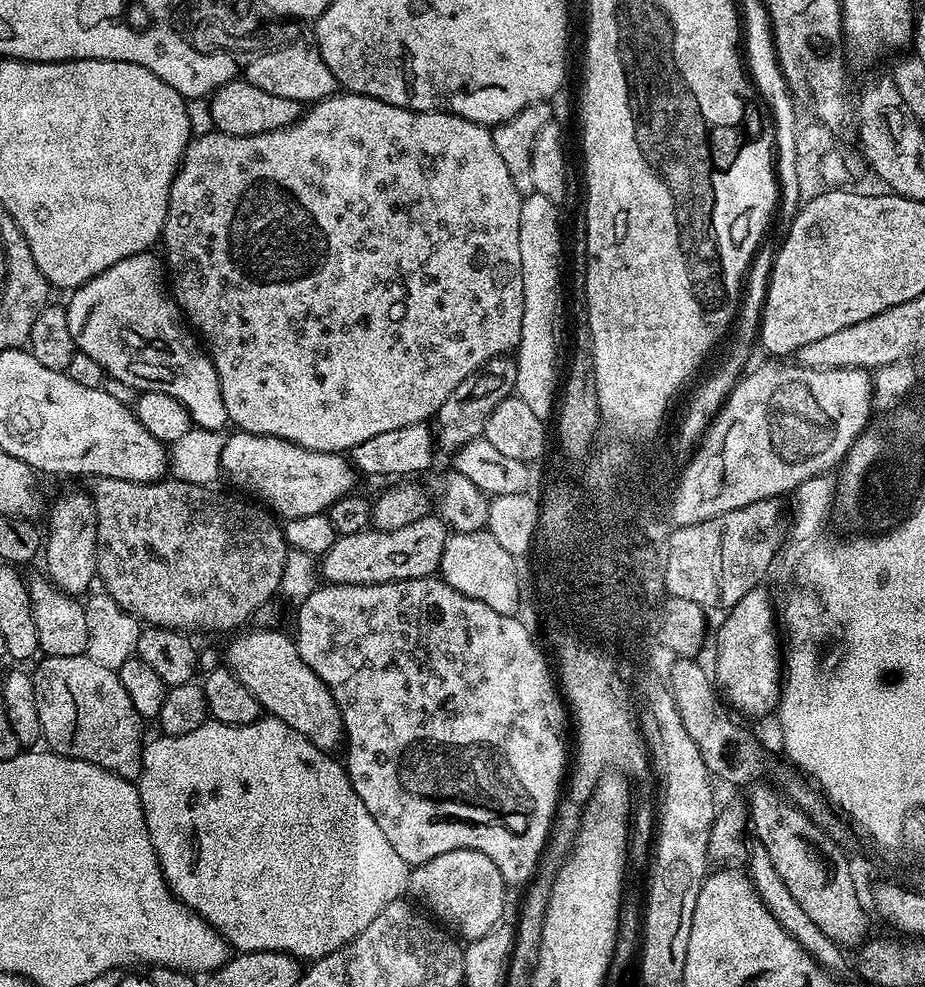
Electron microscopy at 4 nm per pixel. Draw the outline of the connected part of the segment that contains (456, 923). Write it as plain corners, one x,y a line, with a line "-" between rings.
469,848
447,851
446,854
436,855
426,863
415,865
409,871
408,890
410,894
412,892
422,900
438,916
436,918
441,923
447,927
456,928
464,936
463,939
467,941
477,940
503,919
506,885
502,874
498,871
498,866
494,865
494,862
481,851

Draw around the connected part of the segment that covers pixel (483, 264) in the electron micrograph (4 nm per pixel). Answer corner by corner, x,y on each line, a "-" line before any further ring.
337,94
337,95
334,95
334,96
327,96
327,98
325,98
325,99
324,99
324,100
317,100
317,101
316,101
316,103
315,103
315,104
313,104
313,105
311,105
311,107
309,107
309,108
308,108
308,109
307,109
307,111
305,111
305,112
304,112
304,113
303,113
303,115
301,115
301,117
300,117
300,119
299,119
299,120
297,120
297,121
296,121
296,123
295,123
295,124
291,124
291,125
290,125
290,126
286,126
286,127
285,127
285,128
283,128
283,129
282,129
282,130
270,130
270,131
269,131
269,132
263,132
263,133
262,133
262,134
254,134
254,135
253,135
253,136
227,136
227,135
226,135
226,134
225,134
225,133
224,133
224,132
218,132
218,131
215,131
215,130
214,130
214,131
213,131
213,132
211,132
211,133
210,133
210,134
206,134
206,135
205,135
205,136
197,136
197,137
195,137
195,138
193,138
193,139
191,139
191,140
189,140
189,142
188,142
188,148
187,148
187,149
186,149
186,151
185,151
185,152
184,152
184,158
183,158
183,160
181,160
181,161
180,161
180,166
179,166
179,168
177,168
177,169
176,169
176,177
174,177
174,178
173,178
173,180
172,180
172,189
171,189
171,190
170,190
170,194
169,194
169,195
168,195
168,209
167,209
167,210
166,210
166,222
165,222
165,223
164,223
164,231
163,231
163,233
162,233
162,245
163,245
163,244
164,244
164,252
163,252
163,251
162,251
162,256
163,256
163,259
164,259
164,260
165,260
165,261
166,261
166,276
167,276
167,279
168,279
168,280
169,280
169,281
170,281
170,291
171,291
171,294
172,294
172,298
173,298
173,300
175,300
175,302
176,302
176,305
177,305
177,306
179,306
179,308
180,308
180,311
181,311
181,312
183,312
183,313
184,313
184,318
185,318
185,321
187,321
187,323
188,323
188,324
189,324
189,325
191,325
191,327
192,327
192,328
193,328
193,329
195,329
195,331
196,331
196,332
197,332
197,333
198,333
198,336
199,336
199,339
200,339
200,340
201,340
201,341
203,341
203,343
204,343
204,344
205,344
205,345
206,345
206,351
207,351
207,353
208,353
208,355
209,355
209,356
211,356
211,357
212,357
212,365
213,365
213,366
214,366
214,370
215,370
215,371
216,371
216,373
217,373
217,374
218,374
218,386
222,386
222,402
226,402
226,414
227,414
227,415
228,415
228,419
229,419
229,421
231,421
231,423
232,423
232,424
233,424
233,425
234,425
234,424
235,424
235,423
236,423
236,425
235,425
235,427
236,427
236,428
237,428
237,429
239,429
239,431
242,431
242,432
249,432
249,433
250,433
250,434
254,434
254,435
255,435
255,436
273,436
273,437
274,437
274,438
282,438
282,439
283,439
283,440
285,440
285,441
286,441
286,442
292,442
292,443
294,443
294,444
297,444
297,445
298,445
298,446
302,446
302,447
303,447
303,448
305,448
305,449
306,449
306,450
314,450
314,451
315,451
315,452
338,452
338,453
341,453
341,454
344,454
344,453
347,453
347,452
348,452
348,451
349,451
349,450
351,450
351,449
353,449
353,448
355,448
355,447
356,447
356,446
358,446
358,444
359,444
359,443
362,443
362,442
366,442
366,440
367,440
367,439
368,439
368,438
372,438
372,437
374,437
374,435
378,435
378,434
383,434
383,433
385,433
385,432
386,432
386,431
388,431
388,430
399,430
399,429
401,429
401,428
402,428
402,427
404,427
404,426
410,426
410,425
411,425
411,424
423,424
423,423
425,423
425,422
428,422
428,421
431,421
431,420
432,420
432,419
433,419
433,417
435,417
435,414
436,414
436,412
437,412
437,411
438,411
438,409
440,409
440,407
441,407
441,406
442,406
442,402
446,402
446,398
450,398
450,394
451,394
451,393
452,393
452,392
455,392
455,390
456,390
456,388
457,388
457,386
459,386
459,384
460,384
460,383
461,383
461,382
462,382
462,381
464,381
464,379
465,379
465,378
466,378
466,377
467,377
467,376
469,376
469,375
470,375
470,374
474,374
474,373
475,373
475,372
476,372
476,371
477,371
477,370
478,370
478,369
480,369
480,368
481,368
481,367
482,367
482,365
484,365
484,363
485,363
485,362
486,362
486,361
487,361
487,360
492,360
492,359
493,359
493,358
495,358
495,356
502,356
502,355
505,355
505,354
508,354
508,353
511,353
511,352
512,352
512,351
513,351
513,349
515,349
515,347
516,347
516,344
517,344
517,342
518,342
518,341
519,341
519,340
520,340
520,335
521,335
521,334
522,334
522,310
523,310
523,309
524,309
524,295
523,295
523,294
522,294
522,274
521,274
521,273
520,273
520,271
521,271
521,270
522,270
522,254
518,254
518,226
519,226
519,225
520,225
520,202
521,202
521,199
522,199
522,197
521,197
521,196
520,196
520,194
519,194
519,192
518,192
518,190
516,190
516,189
515,189
515,188
514,188
514,183
513,183
513,179
512,179
512,178
510,178
510,173
509,173
509,171
508,171
508,170
506,170
506,165
505,165
505,163
503,163
503,162
502,162
502,159
501,159
501,155
499,155
499,154
498,154
498,153
497,153
497,147
495,147
495,146
494,146
494,138
493,138
493,137
492,137
492,128
491,128
491,127
488,127
488,126
485,126
485,125
482,125
482,124
475,124
475,123
474,123
474,122
470,122
470,121
469,121
469,120
463,120
463,119
462,119
462,117
461,117
461,116
455,116
455,115
454,115
454,113
453,113
453,112
449,112
449,111
447,111
447,110
437,110
437,111
435,111
435,112
415,112
415,111
414,111
414,110
410,110
410,109
409,109
409,108
399,108
399,107
398,107
398,106
394,106
394,105
393,105
393,104
387,104
387,103
386,103
386,102
382,102
382,101
381,101
381,100
379,100
379,99
378,99
378,98
370,98
370,97
369,97
369,96
358,96
358,95
355,95
355,94

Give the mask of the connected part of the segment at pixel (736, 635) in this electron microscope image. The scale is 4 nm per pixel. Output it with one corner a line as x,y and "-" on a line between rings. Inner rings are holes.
752,588
730,608
716,634
715,683
727,700
748,716
764,716
771,708
773,711
782,690
782,658
773,634
774,614
762,588

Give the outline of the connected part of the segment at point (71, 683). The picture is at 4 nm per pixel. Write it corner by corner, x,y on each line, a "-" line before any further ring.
86,654
83,656
44,656
41,661
41,664
36,668
36,672
33,671
31,673
31,678
34,682
34,702
38,706
38,722
40,723
40,735
43,743
48,743
45,745
60,756
69,756
75,760
85,760
94,766
102,766
127,780
139,781
140,771
142,770
142,754
146,743
146,735
144,736
143,728
145,725
142,723
142,717
138,714
138,710
134,710
134,702
130,702
130,694
126,694
126,689
122,687
119,675
111,668
98,666
98,662
94,662

